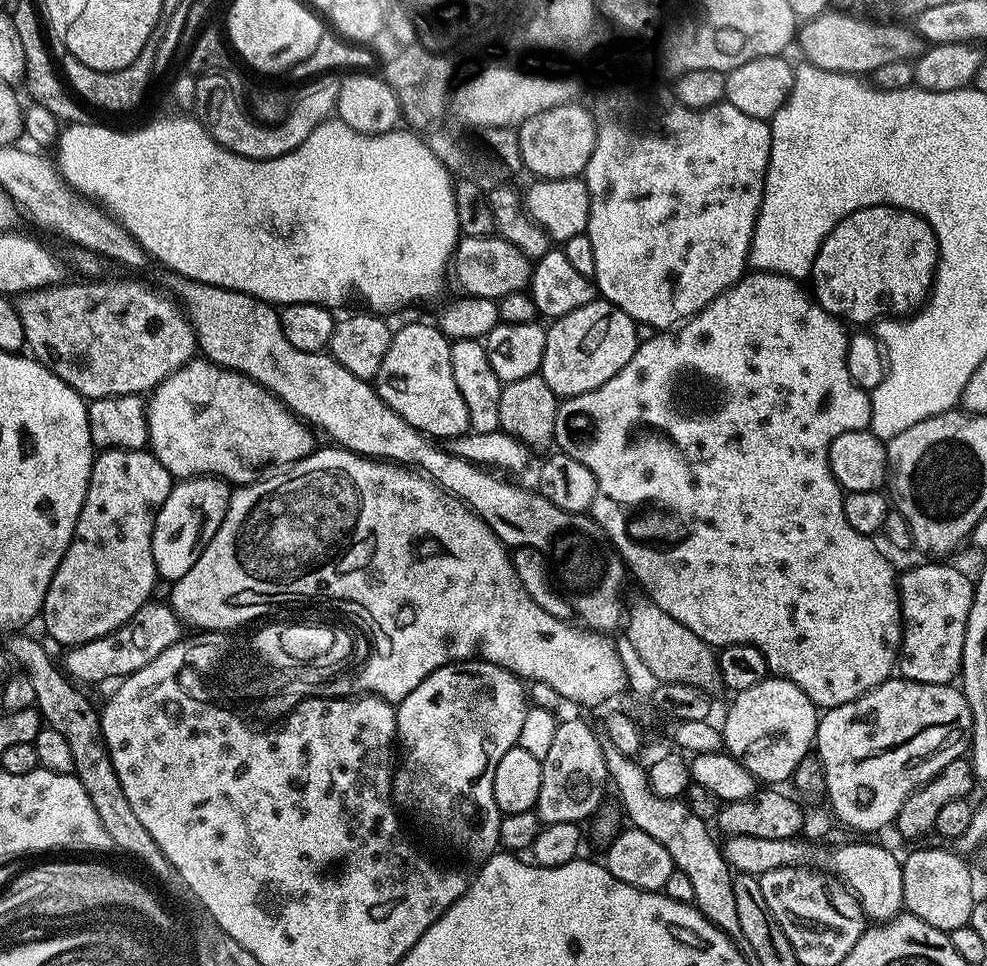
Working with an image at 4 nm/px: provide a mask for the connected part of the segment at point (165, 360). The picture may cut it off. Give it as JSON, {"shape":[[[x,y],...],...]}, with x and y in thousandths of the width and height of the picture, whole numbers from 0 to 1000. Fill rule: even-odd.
{"shape":[[[58,292],[43,298],[34,298],[19,303],[14,316],[18,329],[22,329],[24,355],[32,372],[37,373],[43,379],[50,381],[63,395],[67,395],[67,400],[71,400],[80,410],[84,410],[86,415],[92,416],[102,414],[103,412],[111,412],[112,410],[121,412],[123,410],[149,407],[157,402],[175,383],[182,381],[184,377],[190,376],[191,373],[200,367],[201,357],[199,355],[199,347],[195,345],[195,340],[190,335],[189,328],[186,327],[173,310],[166,306],[162,308],[160,305],[146,299],[142,294],[97,294],[101,292],[85,292],[89,294],[65,293]]]}

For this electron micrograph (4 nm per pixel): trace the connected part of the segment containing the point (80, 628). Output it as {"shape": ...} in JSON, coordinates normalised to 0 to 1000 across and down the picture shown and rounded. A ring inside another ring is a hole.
{"shape":[[[110,464],[94,475],[87,516],[79,532],[71,565],[49,608],[43,630],[45,650],[64,669],[86,667],[125,648],[145,625],[151,624],[154,608],[160,605],[154,568],[156,531],[172,511],[176,494],[150,466]]]}

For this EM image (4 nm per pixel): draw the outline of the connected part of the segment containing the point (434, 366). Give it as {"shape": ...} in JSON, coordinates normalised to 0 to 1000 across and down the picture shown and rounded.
{"shape":[[[441,334],[409,335],[397,345],[391,366],[379,390],[385,414],[395,420],[422,447],[435,452],[457,453],[475,446],[472,416],[464,408],[460,383],[456,379],[458,356]]]}

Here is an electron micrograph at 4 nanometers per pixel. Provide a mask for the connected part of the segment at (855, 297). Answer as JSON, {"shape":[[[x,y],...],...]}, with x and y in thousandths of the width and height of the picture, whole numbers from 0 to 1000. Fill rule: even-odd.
{"shape":[[[883,211],[879,215],[871,215],[868,219],[863,219],[861,223],[856,224],[853,230],[849,230],[849,234],[845,234],[845,238],[835,248],[831,262],[827,264],[829,280],[822,283],[821,294],[831,298],[828,302],[825,302],[826,310],[844,327],[854,329],[856,332],[864,331],[867,335],[881,334],[880,336],[882,336],[884,333],[891,333],[897,329],[916,329],[921,325],[927,324],[941,310],[951,269],[952,257],[948,253],[948,241],[945,240],[944,235],[934,225],[927,224],[926,220],[920,219],[916,215],[905,215],[903,211]]]}

